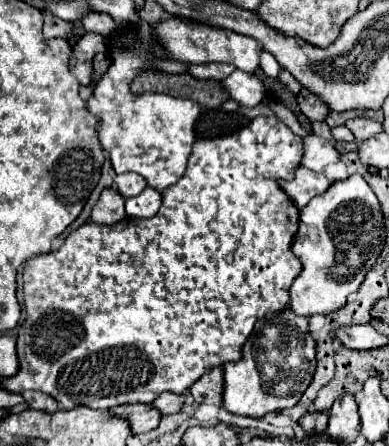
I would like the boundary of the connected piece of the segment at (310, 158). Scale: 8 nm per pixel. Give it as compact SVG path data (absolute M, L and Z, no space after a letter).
M306 135L302 137L304 143L304 155L302 155L302 167L312 171L322 171L328 163L336 163L340 159L340 153L322 137L318 135Z

